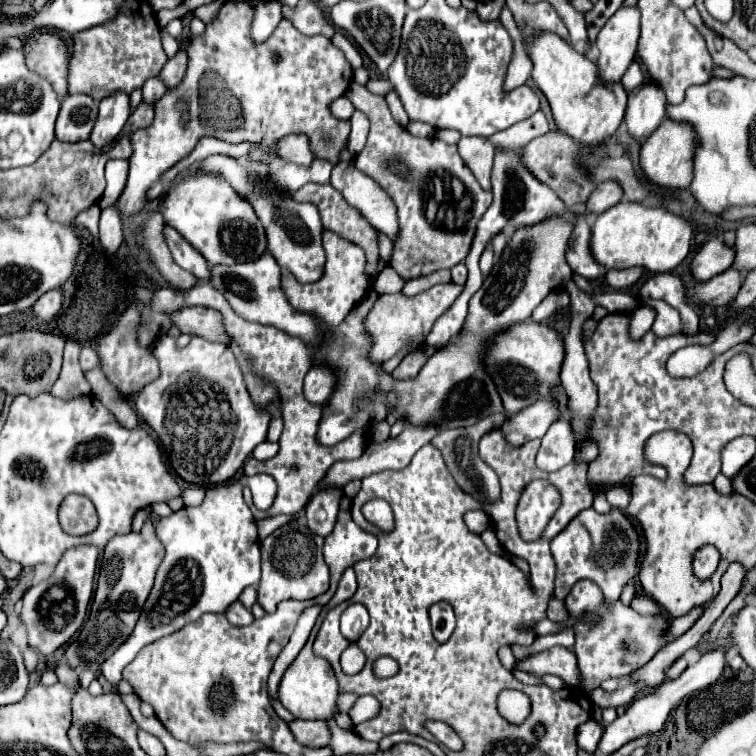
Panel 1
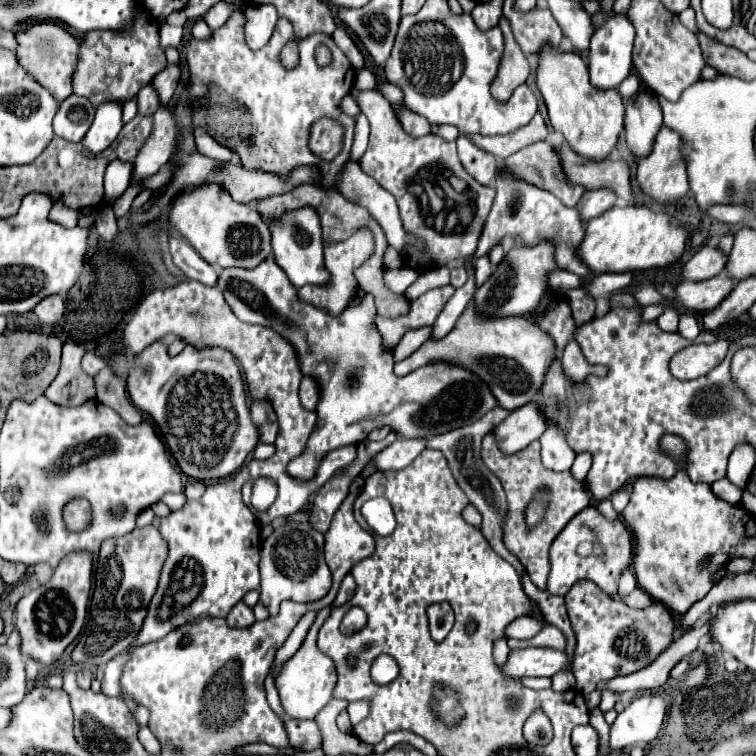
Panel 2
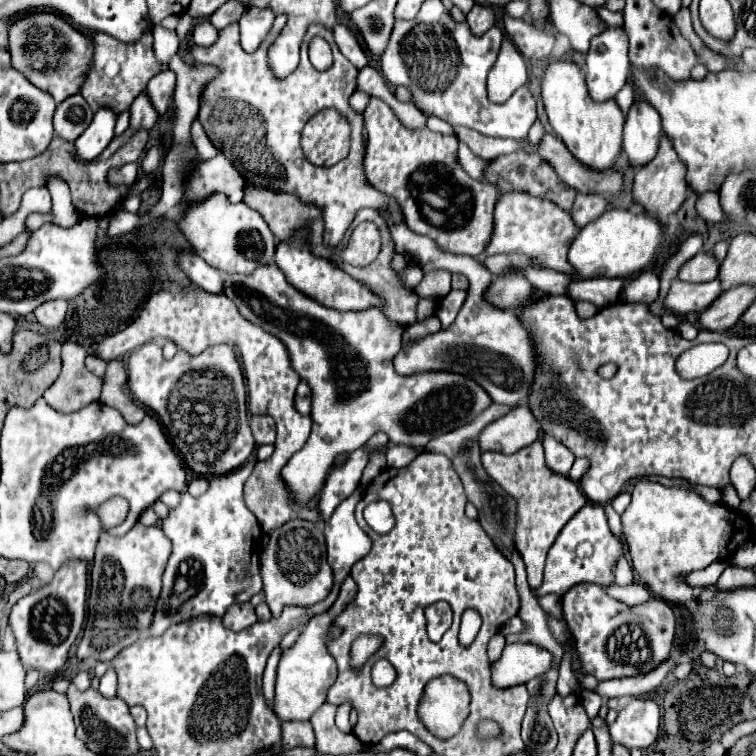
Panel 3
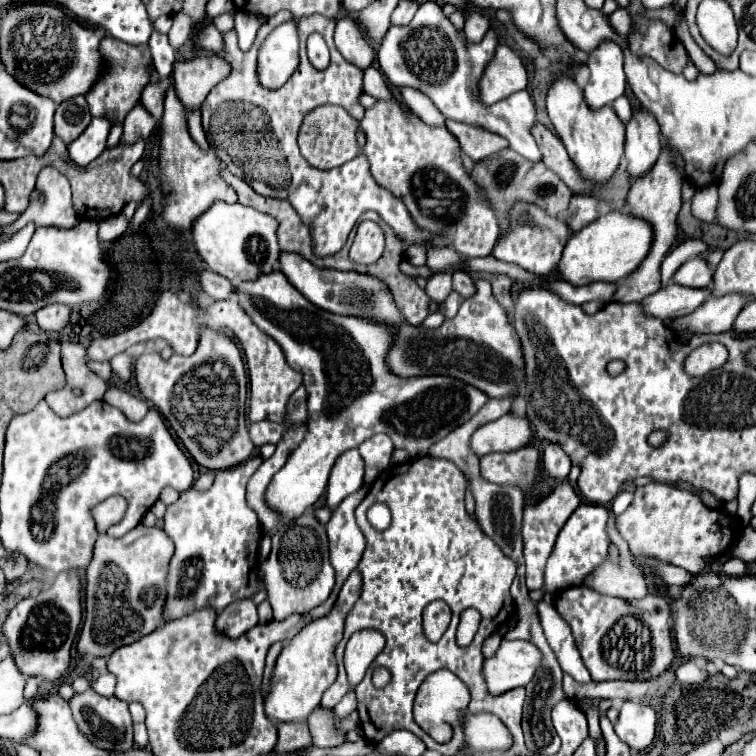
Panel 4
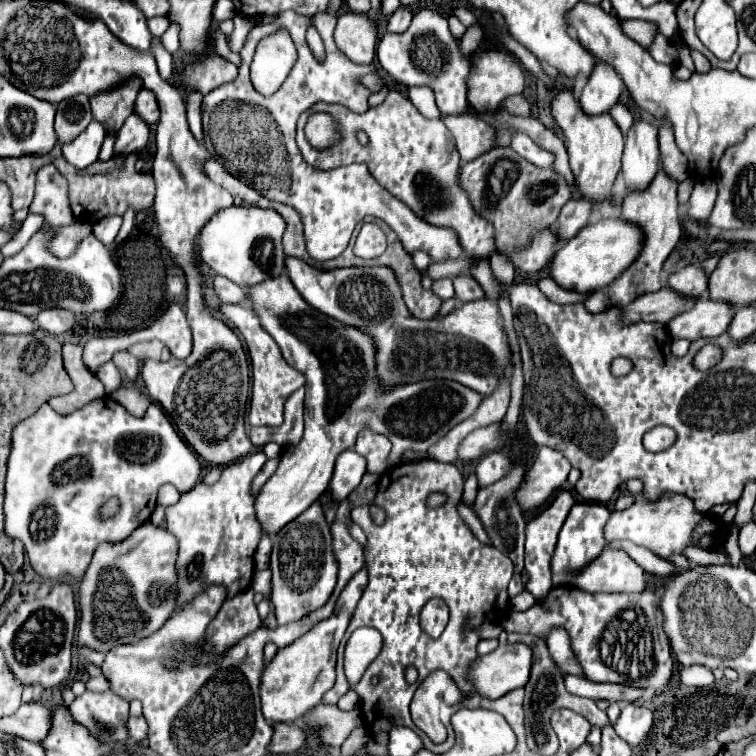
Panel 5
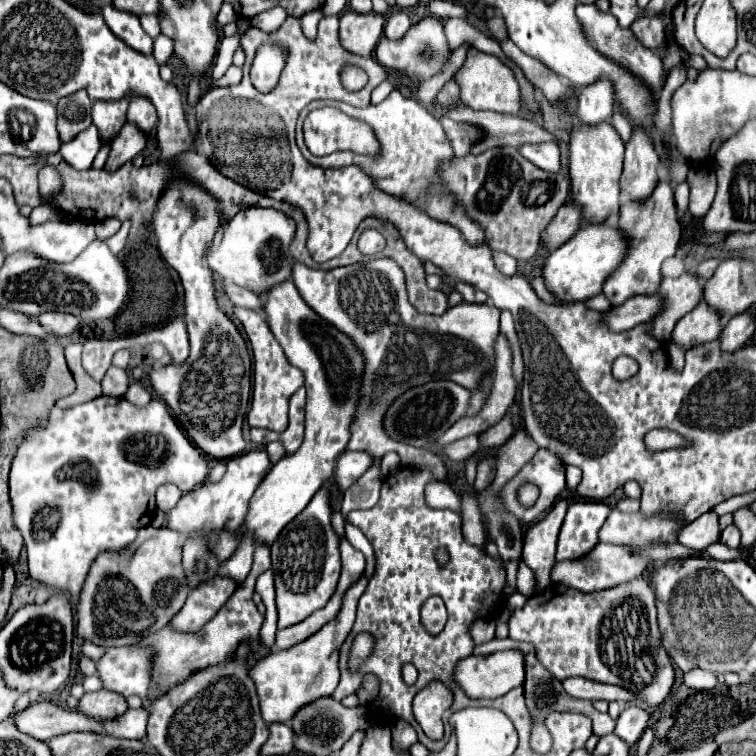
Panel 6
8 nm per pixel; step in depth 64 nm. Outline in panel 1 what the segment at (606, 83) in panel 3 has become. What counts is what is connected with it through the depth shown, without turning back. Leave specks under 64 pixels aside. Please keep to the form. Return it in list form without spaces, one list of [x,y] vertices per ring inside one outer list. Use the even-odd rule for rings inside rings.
[[[622,6],[598,32],[594,46],[598,48],[598,78],[602,82],[620,82],[628,64],[634,62],[640,36],[640,10]]]

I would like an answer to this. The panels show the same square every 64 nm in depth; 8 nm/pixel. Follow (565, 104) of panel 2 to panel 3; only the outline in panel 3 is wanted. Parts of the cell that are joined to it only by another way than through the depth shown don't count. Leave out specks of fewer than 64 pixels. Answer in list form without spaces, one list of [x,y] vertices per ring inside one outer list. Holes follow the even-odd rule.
[[[566,60],[552,62],[548,66],[542,78],[542,98],[552,130],[556,132],[556,136],[562,138],[562,142],[572,152],[572,156],[596,172],[610,170],[622,150],[624,116],[620,114],[618,104],[614,100],[600,104],[592,102],[586,90],[586,82],[580,74],[580,68],[574,62],[566,62]]]

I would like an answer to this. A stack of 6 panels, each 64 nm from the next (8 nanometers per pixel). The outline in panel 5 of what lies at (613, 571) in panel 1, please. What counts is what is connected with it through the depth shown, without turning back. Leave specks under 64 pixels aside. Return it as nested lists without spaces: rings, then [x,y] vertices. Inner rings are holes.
[[[574,504],[570,516],[566,518],[560,536],[558,536],[558,546],[552,558],[552,582],[554,586],[560,584],[570,584],[570,572],[576,572],[588,564],[588,560],[594,560],[602,548],[604,548],[604,524],[608,520],[610,512],[602,504]],[[524,590],[519,595],[510,599],[510,608],[512,611],[524,611],[530,608],[530,606],[533,606],[536,602],[537,600],[534,596],[527,590]]]

